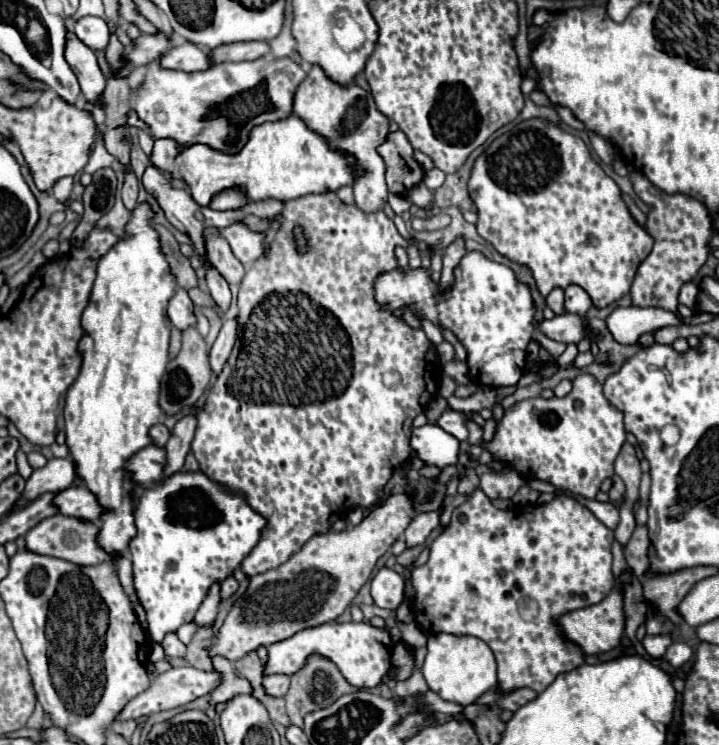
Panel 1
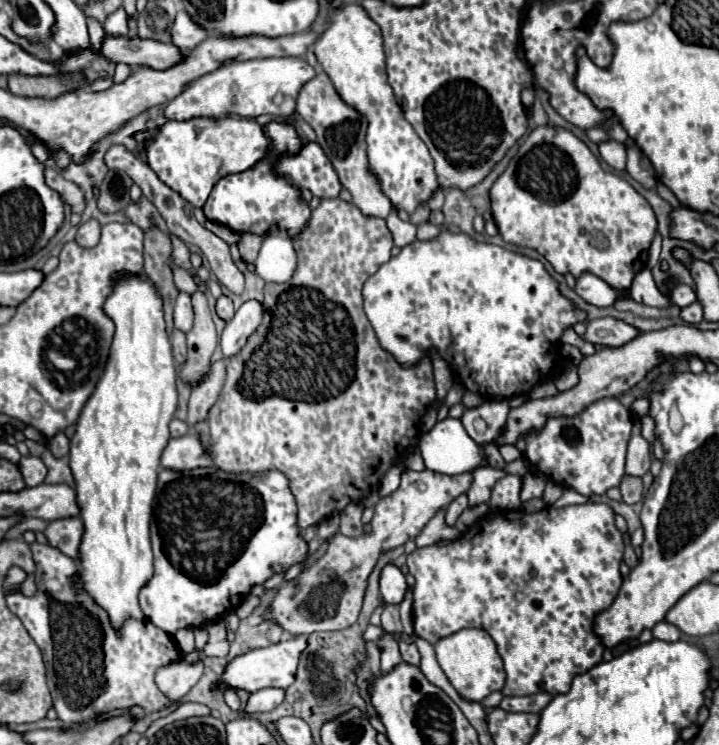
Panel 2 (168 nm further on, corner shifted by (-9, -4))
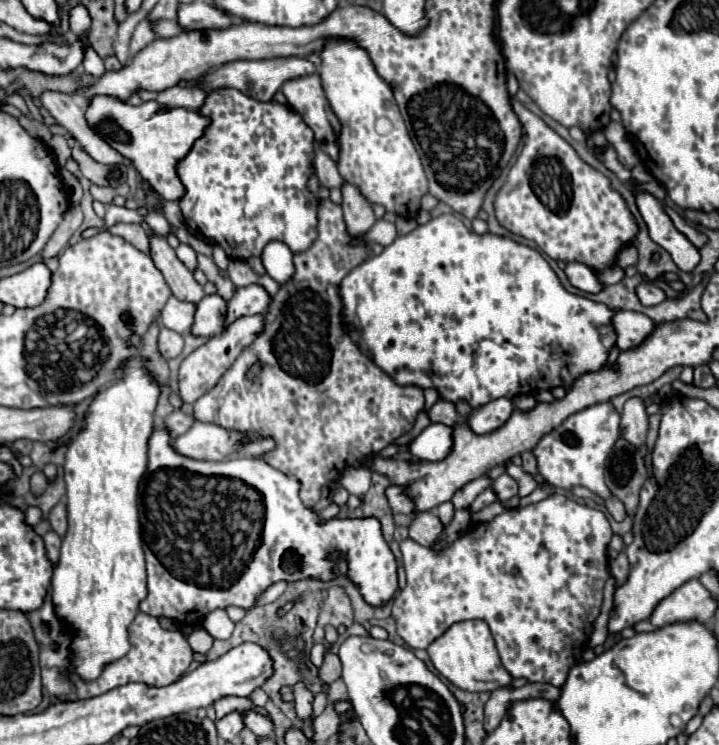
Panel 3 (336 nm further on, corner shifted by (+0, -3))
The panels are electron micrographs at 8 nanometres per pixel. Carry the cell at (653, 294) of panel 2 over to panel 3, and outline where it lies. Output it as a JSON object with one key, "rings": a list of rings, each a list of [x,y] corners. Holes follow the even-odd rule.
{"rings":[[[572,261],[566,265],[566,275],[570,279],[570,283],[586,293],[598,293],[602,289],[602,283],[598,281],[598,277],[594,275],[594,271],[584,265],[584,263],[578,263],[578,261]]]}

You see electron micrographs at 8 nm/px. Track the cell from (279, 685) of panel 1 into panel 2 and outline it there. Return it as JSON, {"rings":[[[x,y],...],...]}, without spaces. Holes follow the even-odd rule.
{"rings":[[[263,688],[251,694],[247,702],[247,712],[257,714],[257,712],[269,712],[277,708],[285,700],[285,690],[283,688]]]}

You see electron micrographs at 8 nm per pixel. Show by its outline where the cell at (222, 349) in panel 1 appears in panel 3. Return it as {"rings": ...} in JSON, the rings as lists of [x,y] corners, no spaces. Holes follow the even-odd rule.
{"rings":[[[248,285],[242,289],[236,289],[234,297],[228,301],[228,315],[226,325],[234,321],[234,317],[250,315],[250,313],[266,313],[270,305],[270,295],[262,285]]]}

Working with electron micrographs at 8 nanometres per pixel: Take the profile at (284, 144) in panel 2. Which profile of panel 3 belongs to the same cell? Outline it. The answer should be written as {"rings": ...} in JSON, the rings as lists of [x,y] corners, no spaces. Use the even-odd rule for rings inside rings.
{"rings":[[[230,87],[210,91],[198,113],[208,117],[210,125],[192,145],[190,153],[176,165],[178,179],[186,189],[184,197],[178,201],[184,221],[202,237],[220,245],[232,261],[260,257],[270,241],[286,243],[292,253],[306,251],[318,235],[318,199],[306,187],[308,179],[314,175],[314,133],[300,113],[290,105],[278,101],[264,103]]]}

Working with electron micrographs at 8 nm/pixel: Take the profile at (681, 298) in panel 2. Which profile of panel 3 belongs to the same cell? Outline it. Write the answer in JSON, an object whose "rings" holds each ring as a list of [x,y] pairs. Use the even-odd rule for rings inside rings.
{"rings":[[[642,281],[636,287],[636,295],[638,295],[638,299],[640,299],[642,305],[658,305],[658,303],[662,303],[666,299],[664,291],[660,287],[648,283],[648,281]]]}

